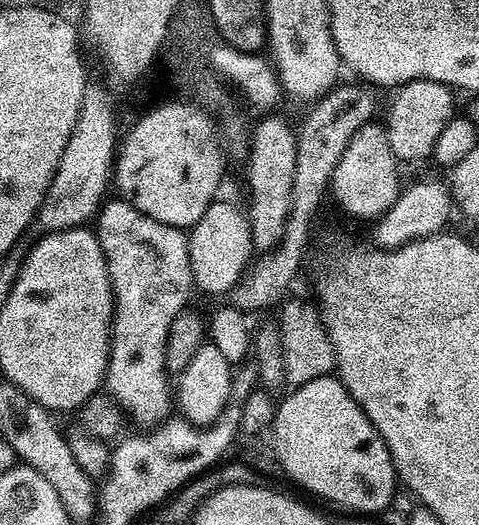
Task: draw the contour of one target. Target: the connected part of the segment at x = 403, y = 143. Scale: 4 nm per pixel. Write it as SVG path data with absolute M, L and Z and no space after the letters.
M415 80L400 87L394 94L397 95L389 106L389 119L384 119L383 122L391 152L395 152L397 161L401 164L417 162L420 158L428 159L435 148L439 132L443 132L443 128L447 128L455 116L454 91L435 80Z

